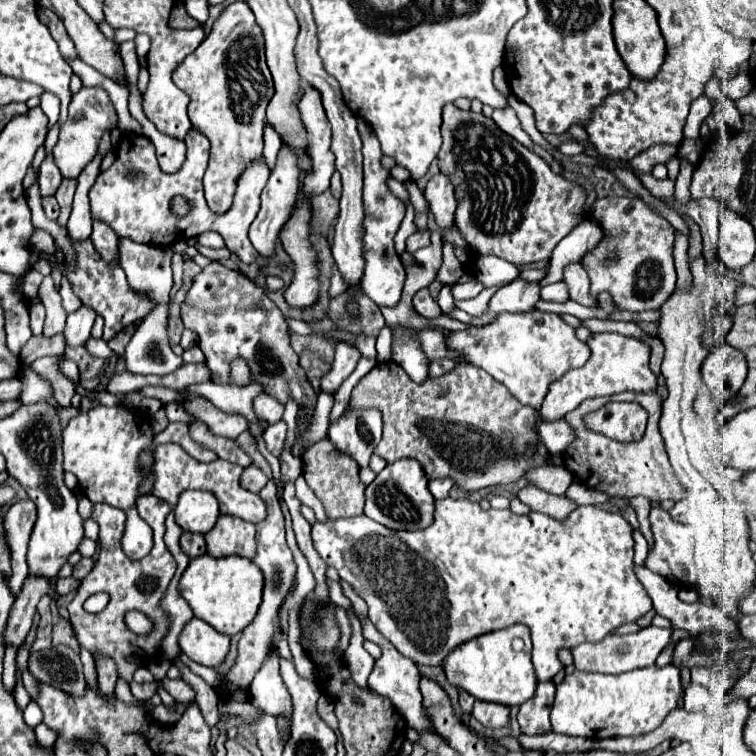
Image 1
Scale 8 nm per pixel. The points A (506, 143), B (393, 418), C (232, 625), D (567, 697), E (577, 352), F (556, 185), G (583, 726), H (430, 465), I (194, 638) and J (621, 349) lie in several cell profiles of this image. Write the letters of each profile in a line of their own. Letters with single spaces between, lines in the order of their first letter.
A F
B H
C
D G
E
I
J

